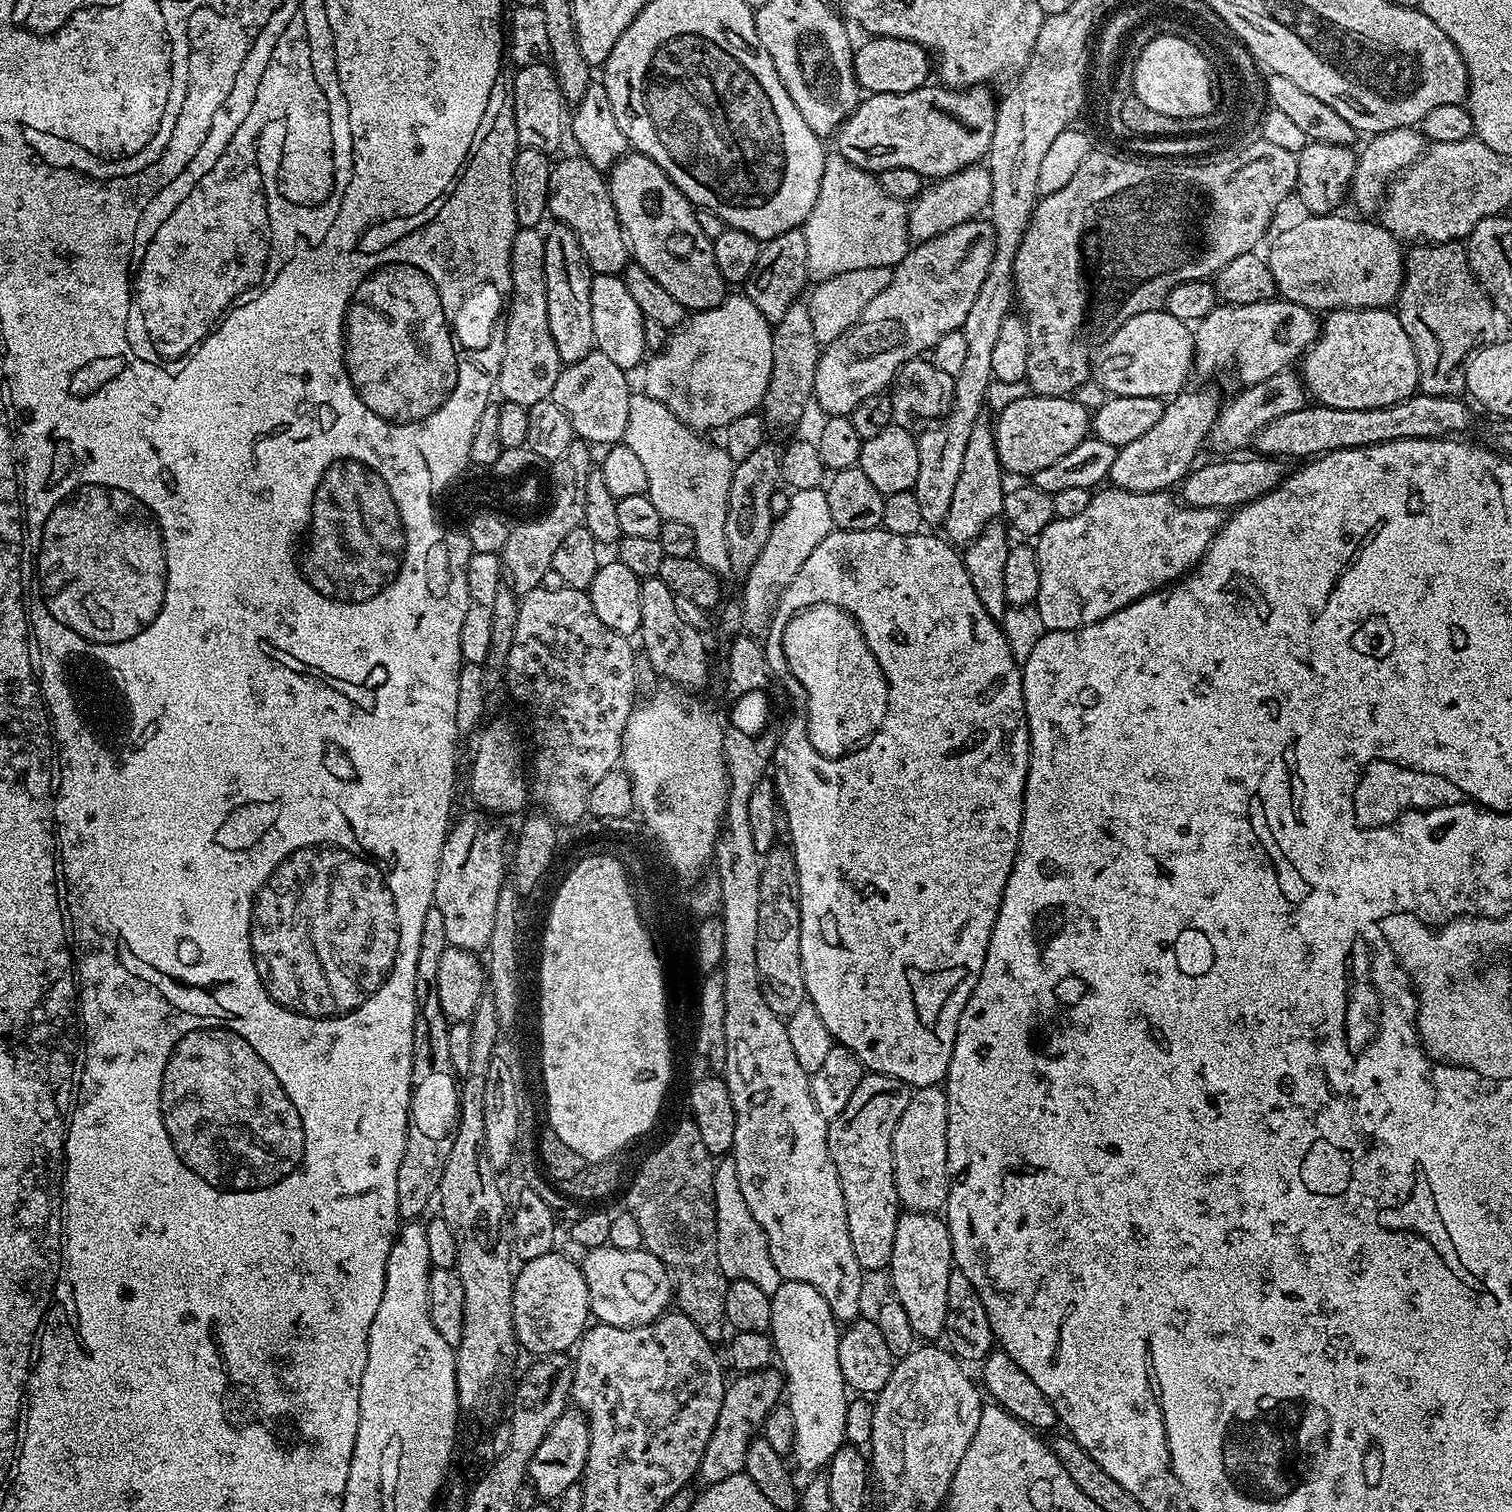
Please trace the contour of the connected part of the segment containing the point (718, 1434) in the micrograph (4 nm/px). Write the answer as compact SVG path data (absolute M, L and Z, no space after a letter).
M772 1366L765 1368L763 1372L745 1372L735 1378L737 1380L733 1384L731 1381L725 1387L722 1410L718 1410L718 1422L714 1422L714 1434L710 1434L710 1442L706 1442L706 1450L702 1454L698 1480L704 1486L717 1484L743 1472L746 1450L757 1439L770 1410L781 1403L786 1388L783 1375Z

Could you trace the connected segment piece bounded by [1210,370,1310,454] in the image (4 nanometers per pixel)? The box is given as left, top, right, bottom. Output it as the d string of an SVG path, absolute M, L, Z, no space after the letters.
M1285 370L1266 378L1257 384L1241 387L1240 393L1232 401L1225 403L1220 410L1220 417L1214 422L1210 444L1220 454L1236 454L1239 448L1249 447L1256 433L1261 432L1274 418L1282 418L1282 414L1290 414L1294 410L1302 410L1310 400L1304 381L1295 371Z

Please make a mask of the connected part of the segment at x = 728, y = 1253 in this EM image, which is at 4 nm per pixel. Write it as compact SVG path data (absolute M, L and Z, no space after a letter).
M724 1158L715 1165L712 1185L716 1203L718 1266L722 1266L722 1274L727 1276L729 1281L754 1282L754 1286L759 1286L764 1292L779 1293L782 1281L774 1266L774 1258L770 1258L770 1246L766 1234L762 1226L758 1226L754 1214L750 1214L750 1206L746 1206L746 1198L742 1198L742 1186L738 1186L735 1160Z

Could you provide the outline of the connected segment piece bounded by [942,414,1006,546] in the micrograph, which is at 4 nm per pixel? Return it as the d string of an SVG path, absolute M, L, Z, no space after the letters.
M982 414L970 430L966 450L962 457L962 471L954 485L954 498L950 502L950 514L946 514L942 532L953 545L967 546L970 541L980 536L987 524L993 523L1003 513L1004 494L1006 491L1006 473L998 458L996 429L993 421Z

